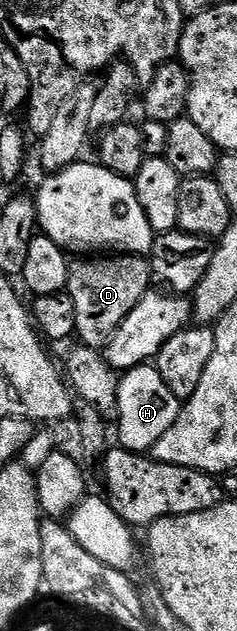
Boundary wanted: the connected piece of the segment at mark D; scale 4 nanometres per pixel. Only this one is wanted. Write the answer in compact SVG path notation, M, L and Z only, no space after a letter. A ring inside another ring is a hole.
M99 255L94 259L79 259L72 264L65 292L73 299L73 311L77 311L78 340L90 349L102 350L111 336L121 327L121 323L137 307L137 303L149 292L153 285L151 263L143 255Z

